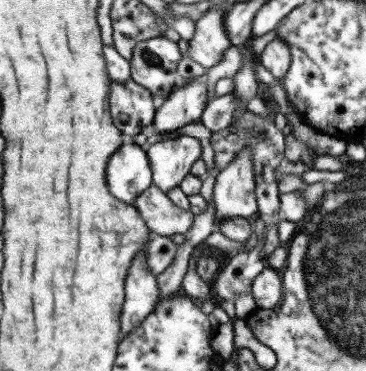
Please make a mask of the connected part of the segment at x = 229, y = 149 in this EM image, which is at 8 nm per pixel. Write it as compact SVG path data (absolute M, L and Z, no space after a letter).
M269 99L266 101L268 107L268 117L261 117L249 111L238 117L236 125L230 124L230 127L222 129L220 132L214 133L211 136L211 145L214 149L215 165L220 171L234 159L236 154L245 146L249 146L253 151L253 174L255 175L255 196L258 206L258 212L262 216L266 227L265 246L262 249L264 259L268 259L275 248L280 247L280 240L278 239L277 225L281 223L282 217L280 214L280 200L279 200L279 185L274 181L275 170L281 165L285 153L285 138L283 132L276 128L274 117L279 112L277 104Z

